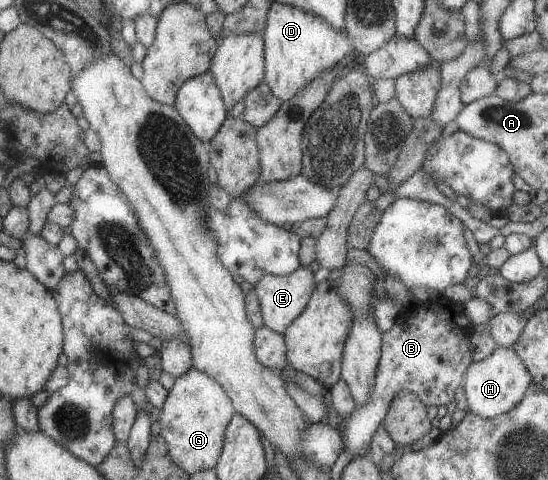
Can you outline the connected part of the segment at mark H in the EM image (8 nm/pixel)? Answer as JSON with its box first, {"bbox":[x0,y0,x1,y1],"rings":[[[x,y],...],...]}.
{"bbox":[462,347,532,418],"rings":[[[496,347],[480,361],[472,361],[467,368],[462,388],[468,412],[484,418],[494,418],[514,408],[525,397],[532,377],[512,347]]]}

